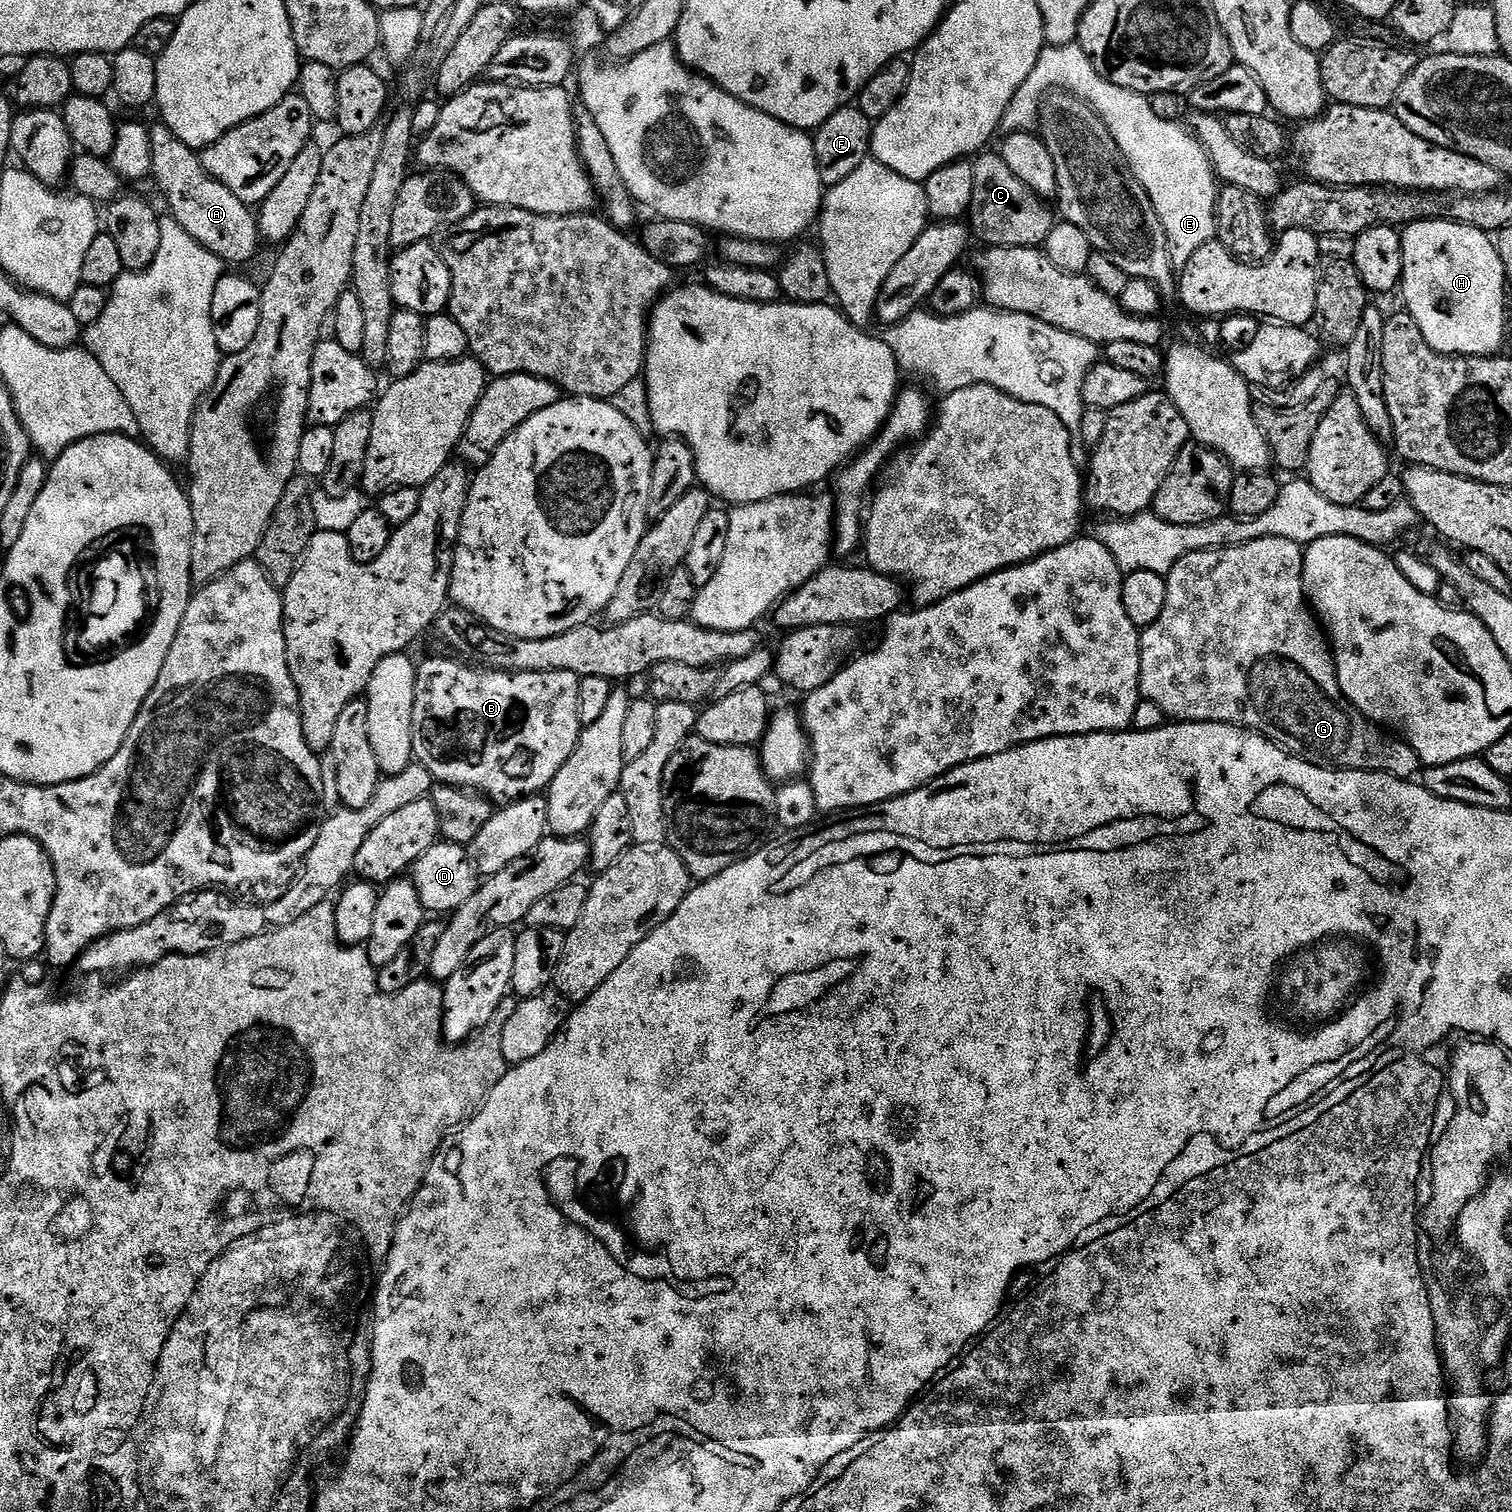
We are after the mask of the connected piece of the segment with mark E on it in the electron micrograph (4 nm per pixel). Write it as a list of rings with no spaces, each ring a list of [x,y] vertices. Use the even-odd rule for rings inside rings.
[[[1078,42],[1063,44],[1062,46],[1046,46],[1042,54],[1038,54],[1038,62],[1034,62],[1034,70],[1030,70],[1026,82],[1018,86],[1018,94],[1010,98],[1010,106],[1006,106],[1006,114],[1002,114],[1000,132],[1030,132],[1040,122],[1040,102],[1045,95],[1053,90],[1069,92],[1071,96],[1077,96],[1084,103],[1088,104],[1102,118],[1106,130],[1114,138],[1124,163],[1134,174],[1134,178],[1146,190],[1158,218],[1162,222],[1162,230],[1166,230],[1166,242],[1170,250],[1170,262],[1173,269],[1183,270],[1186,262],[1194,258],[1194,253],[1202,250],[1202,246],[1213,243],[1217,239],[1216,234],[1216,197],[1218,195],[1218,181],[1216,173],[1212,171],[1201,147],[1196,143],[1193,133],[1187,127],[1175,124],[1164,116],[1159,116],[1152,109],[1153,101],[1143,96],[1140,92],[1126,90],[1122,86],[1114,86],[1086,58],[1086,50]]]

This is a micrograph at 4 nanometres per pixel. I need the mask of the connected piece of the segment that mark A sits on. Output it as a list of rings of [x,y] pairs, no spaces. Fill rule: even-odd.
[[[162,122],[150,131],[152,147],[151,179],[156,179],[164,200],[168,203],[171,219],[178,221],[182,230],[190,234],[206,250],[213,252],[225,265],[248,264],[262,245],[258,216],[249,205],[244,204],[222,182],[218,182],[204,169],[204,163],[193,149],[176,139]]]

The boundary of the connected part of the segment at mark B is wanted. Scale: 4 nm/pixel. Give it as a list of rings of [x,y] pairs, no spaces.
[[[428,660],[417,667],[413,757],[430,770],[433,781],[471,790],[496,802],[543,793],[578,746],[582,731],[578,718],[580,677],[573,672],[481,670],[456,660]]]

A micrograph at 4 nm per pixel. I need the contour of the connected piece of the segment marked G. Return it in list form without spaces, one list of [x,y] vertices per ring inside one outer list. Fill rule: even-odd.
[[[1258,538],[1254,542],[1246,542],[1233,548],[1211,548],[1205,552],[1186,554],[1177,562],[1174,570],[1168,572],[1166,579],[1168,589],[1166,590],[1166,606],[1162,606],[1162,615],[1158,618],[1158,622],[1154,622],[1149,628],[1143,629],[1140,634],[1140,695],[1143,699],[1154,702],[1154,706],[1158,706],[1158,710],[1162,710],[1169,721],[1187,722],[1190,724],[1235,724],[1253,732],[1259,732],[1262,736],[1267,736],[1272,743],[1280,745],[1285,752],[1299,756],[1301,760],[1308,760],[1312,764],[1318,764],[1322,768],[1338,768],[1349,772],[1385,772],[1387,776],[1393,776],[1399,780],[1412,780],[1415,777],[1415,772],[1417,771],[1417,775],[1421,771],[1422,765],[1418,754],[1405,740],[1397,738],[1391,731],[1381,728],[1379,724],[1373,724],[1372,721],[1367,720],[1342,694],[1342,690],[1338,686],[1336,657],[1330,647],[1329,637],[1326,635],[1321,621],[1314,615],[1304,594],[1304,548],[1301,545],[1294,542],[1286,542],[1286,538]]]

